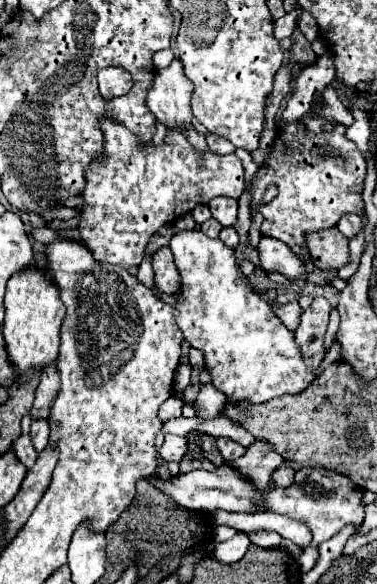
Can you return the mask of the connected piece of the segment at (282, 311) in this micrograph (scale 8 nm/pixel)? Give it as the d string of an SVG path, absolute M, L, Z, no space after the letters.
M297 300L291 301L291 303L283 305L283 307L275 307L275 315L277 315L277 317L285 323L285 327L287 327L287 329L291 329L291 331L295 331L295 329L297 329L301 313L303 313L303 309L299 307Z

